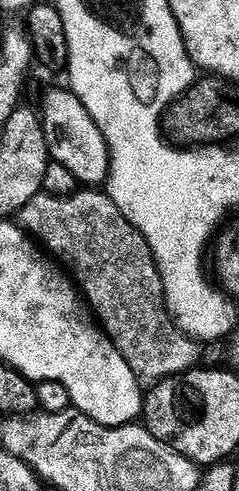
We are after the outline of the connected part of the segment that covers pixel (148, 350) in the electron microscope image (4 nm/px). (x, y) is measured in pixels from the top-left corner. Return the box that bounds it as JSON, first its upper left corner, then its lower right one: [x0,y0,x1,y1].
[20,190,199,381]

